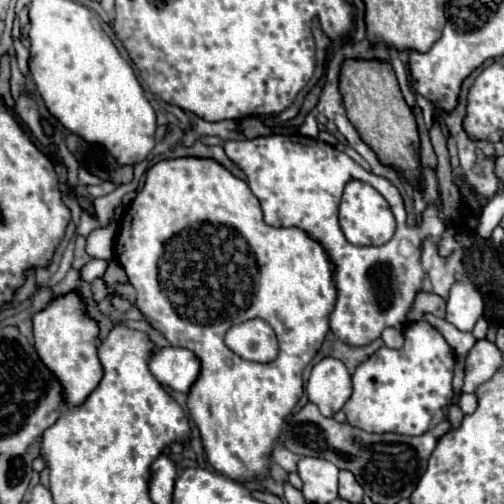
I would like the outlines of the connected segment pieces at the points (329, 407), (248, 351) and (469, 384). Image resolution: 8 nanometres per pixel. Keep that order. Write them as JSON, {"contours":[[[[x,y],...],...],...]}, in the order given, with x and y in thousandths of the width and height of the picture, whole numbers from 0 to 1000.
{"contours":[[[[641,708],[613,744],[609,784],[645,827],[661,827],[696,788],[696,744],[681,716]]],[[[494,633],[446,661],[446,685],[494,716],[530,720],[550,708],[550,673],[530,637]]],[[[950,673],[923,712],[919,780],[938,780],[950,764],[970,756],[994,724],[998,700],[986,692],[986,685],[966,673]]]]}

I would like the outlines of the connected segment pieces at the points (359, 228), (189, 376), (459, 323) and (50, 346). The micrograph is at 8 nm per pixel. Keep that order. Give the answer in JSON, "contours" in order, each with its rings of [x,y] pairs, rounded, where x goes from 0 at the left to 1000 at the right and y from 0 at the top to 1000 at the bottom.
{"contours":[[[[692,359],[685,367],[673,407],[673,438],[688,478],[700,486],[760,486],[784,462],[784,431],[772,403],[736,367],[720,359]]],[[[327,688],[300,708],[296,732],[323,768],[355,780],[375,780],[379,764],[395,748],[399,716],[375,692]]],[[[907,558],[891,581],[883,633],[911,657],[938,657],[946,633],[958,625],[958,597],[935,558]]],[[[149,581],[109,593],[65,629],[65,685],[73,704],[113,748],[113,756],[121,756],[121,780],[129,780],[129,800],[137,808],[157,808],[204,748],[204,732],[192,708],[192,665],[192,641],[169,625],[169,605]]]]}

